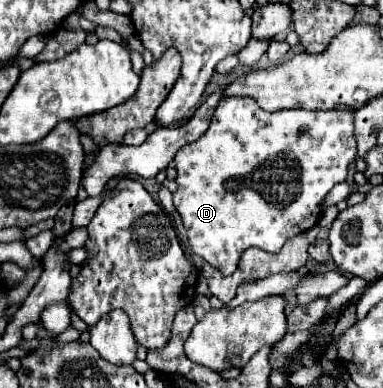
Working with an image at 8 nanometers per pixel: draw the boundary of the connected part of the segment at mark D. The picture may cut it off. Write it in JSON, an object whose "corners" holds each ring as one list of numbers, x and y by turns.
{"corners":[[233,96,233,98,223,98,217,108,215,108,215,116,211,120,211,126,209,130,193,144,189,146,183,146,177,154,175,154,175,164,177,164,177,192,173,194,173,204,177,208,177,212,181,214,183,218,183,224,187,228,187,236,189,236,189,244,193,248,193,252,201,258,205,258,213,268,217,268,221,274,229,276,237,270,237,264,239,264,239,258,241,254,255,246,255,248,261,248,265,252,279,252,283,248,283,244,293,238,295,234,301,234,301,232,307,232,309,228,313,228,321,214,323,214,323,208,321,208,321,202,323,198,327,196,327,192,343,182,347,178,347,170,349,170,349,164,353,162,353,158,357,156,357,142,355,142,355,132,353,132,353,112,351,110,327,110,327,112,309,112,309,110,281,110,281,112,265,112,261,110,255,100,251,98,241,98,241,96]]}

